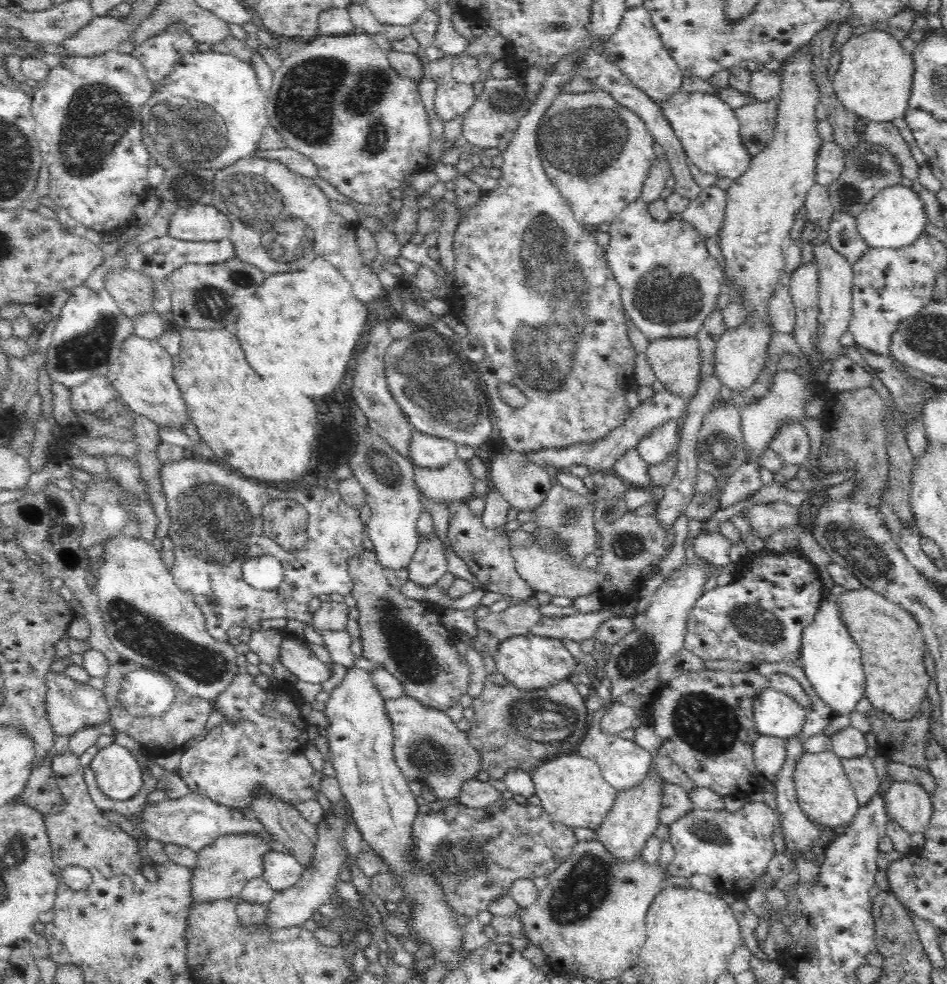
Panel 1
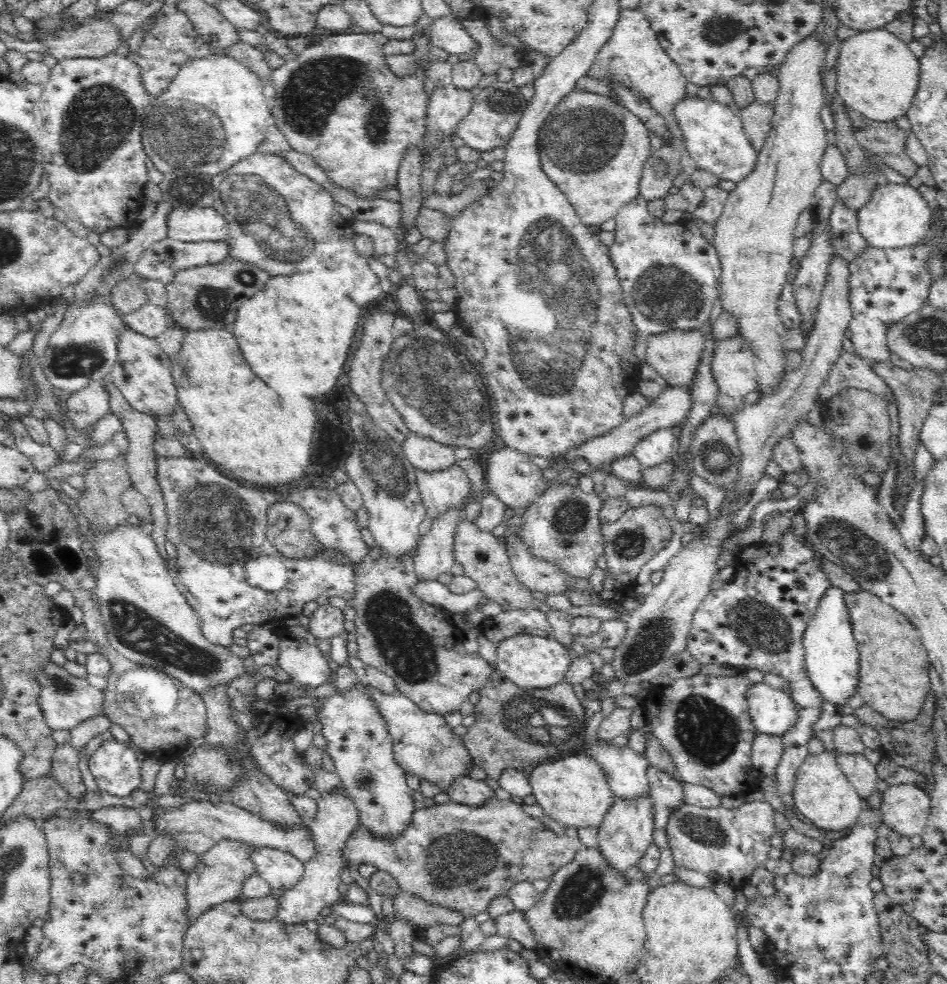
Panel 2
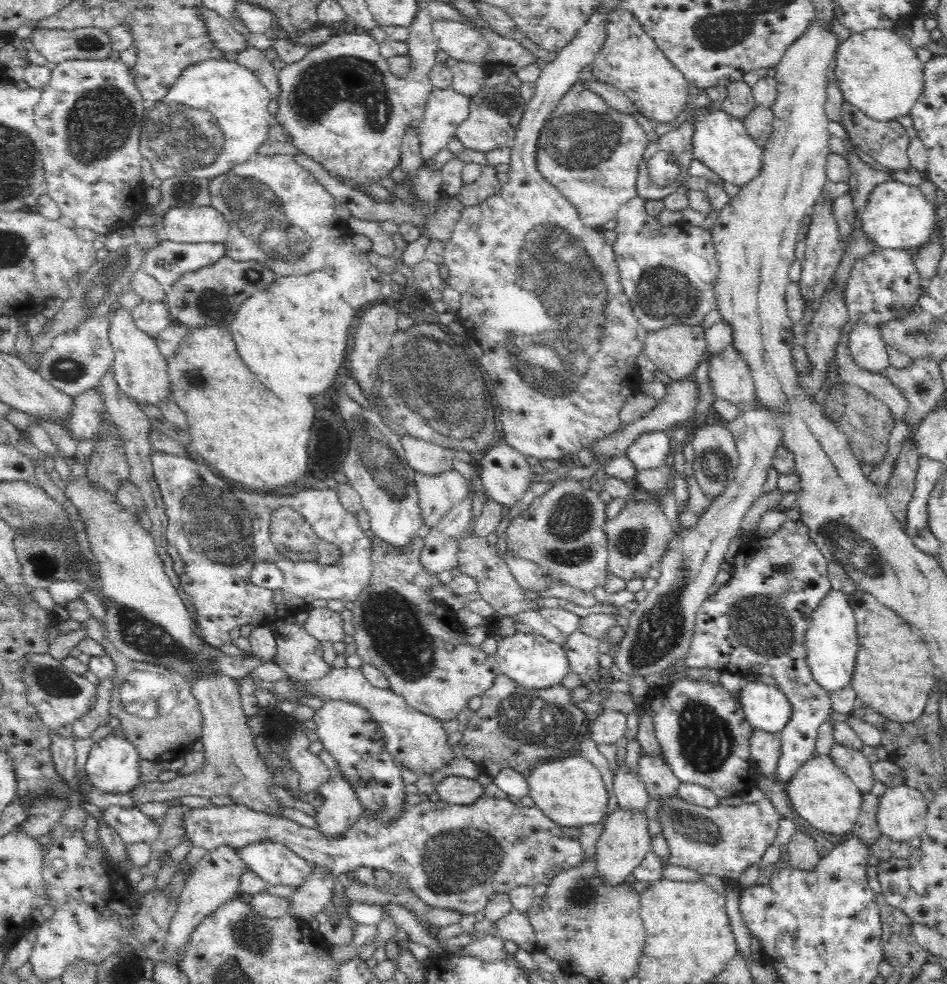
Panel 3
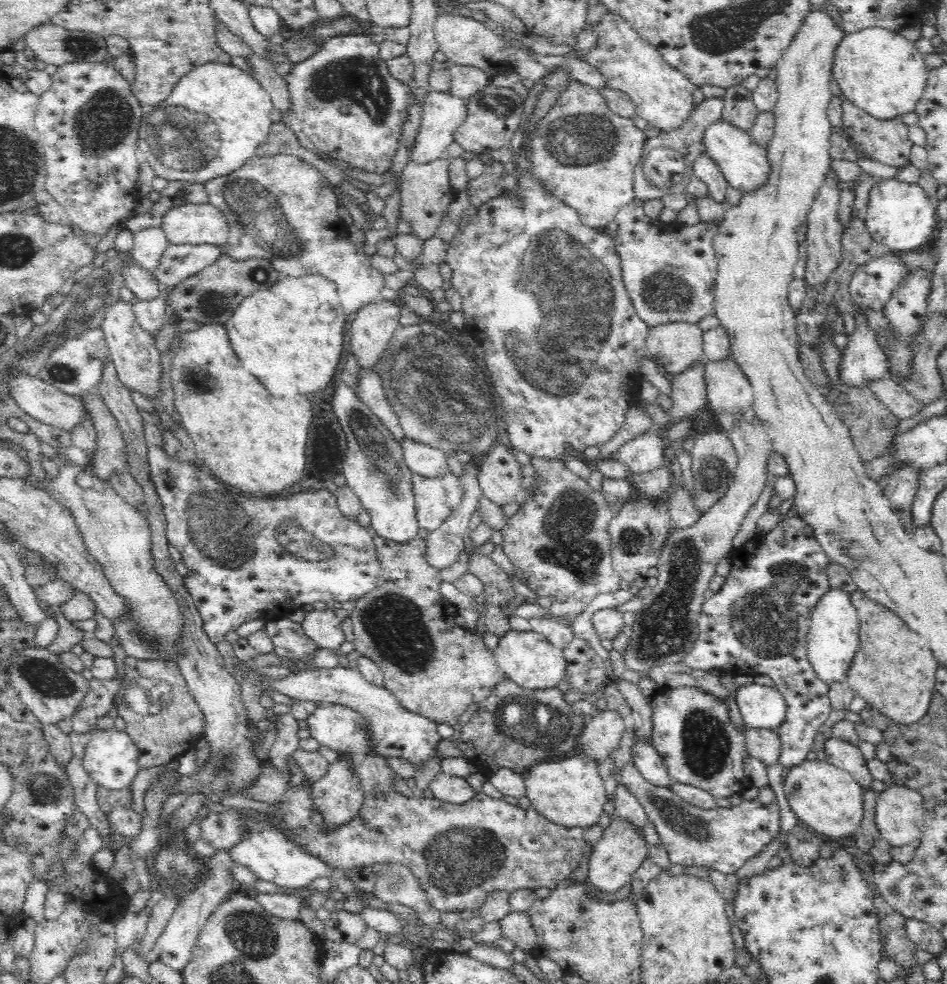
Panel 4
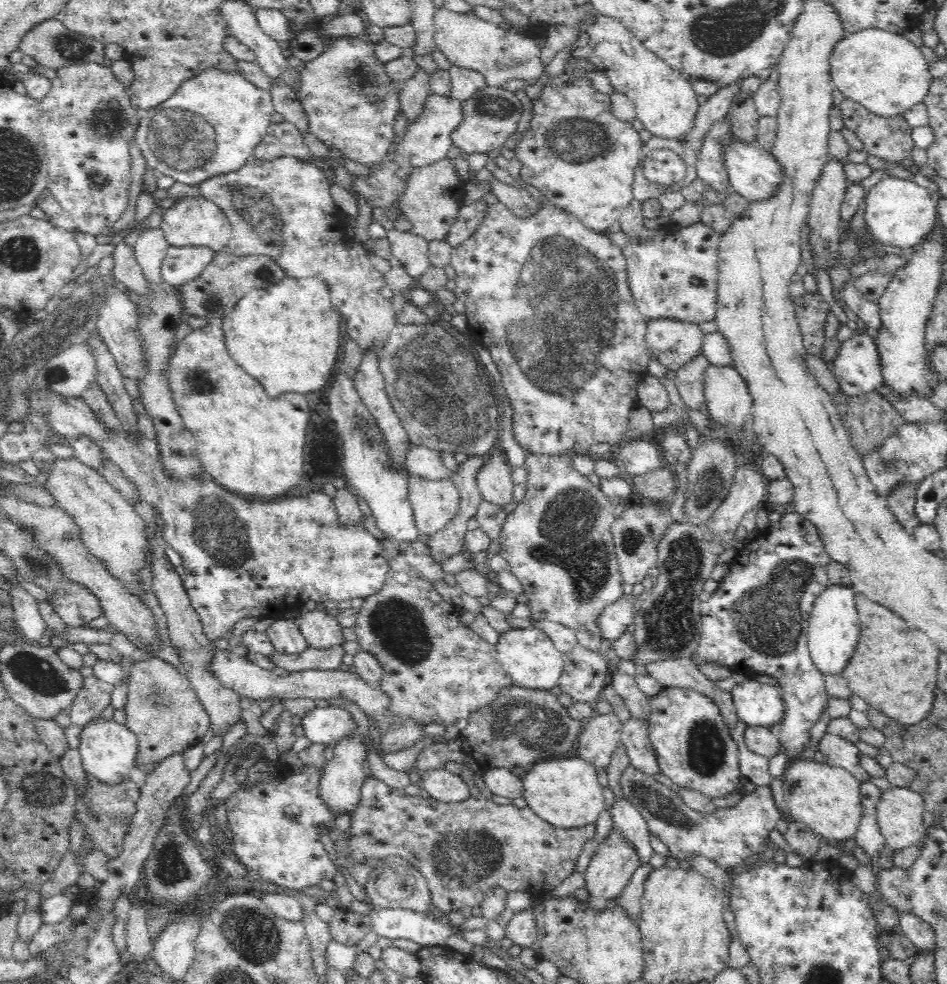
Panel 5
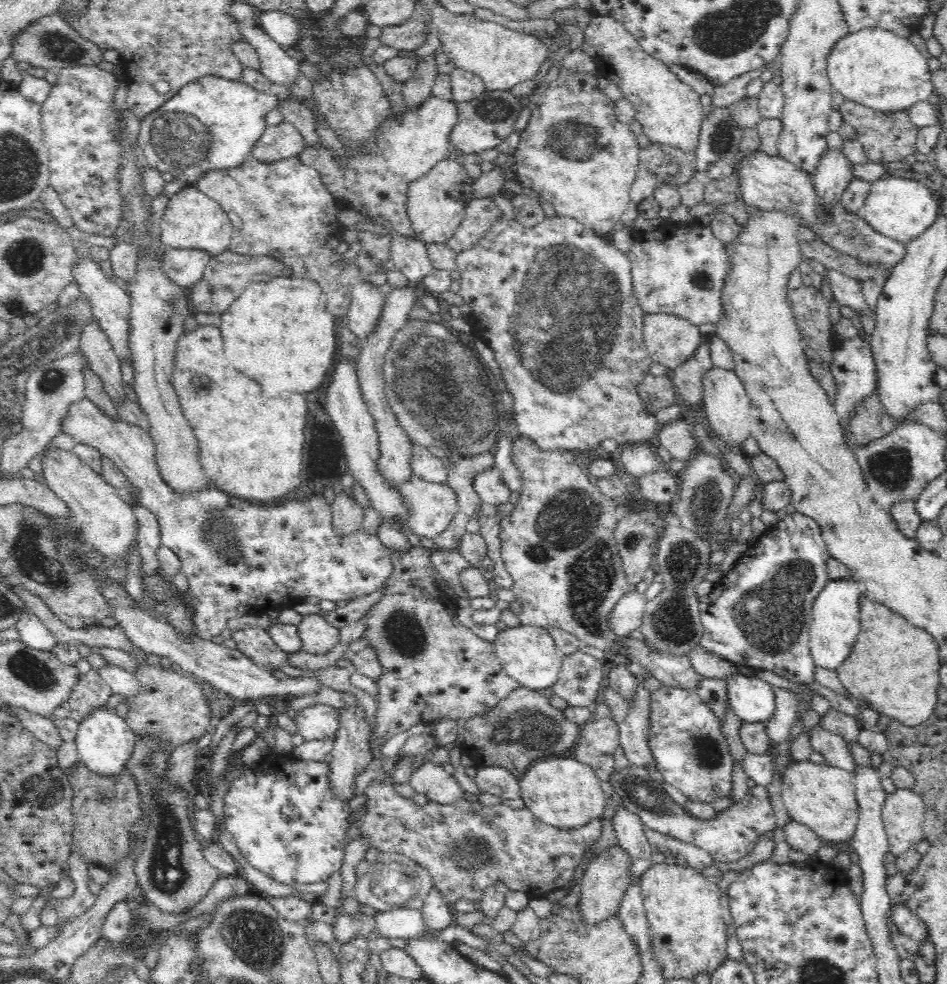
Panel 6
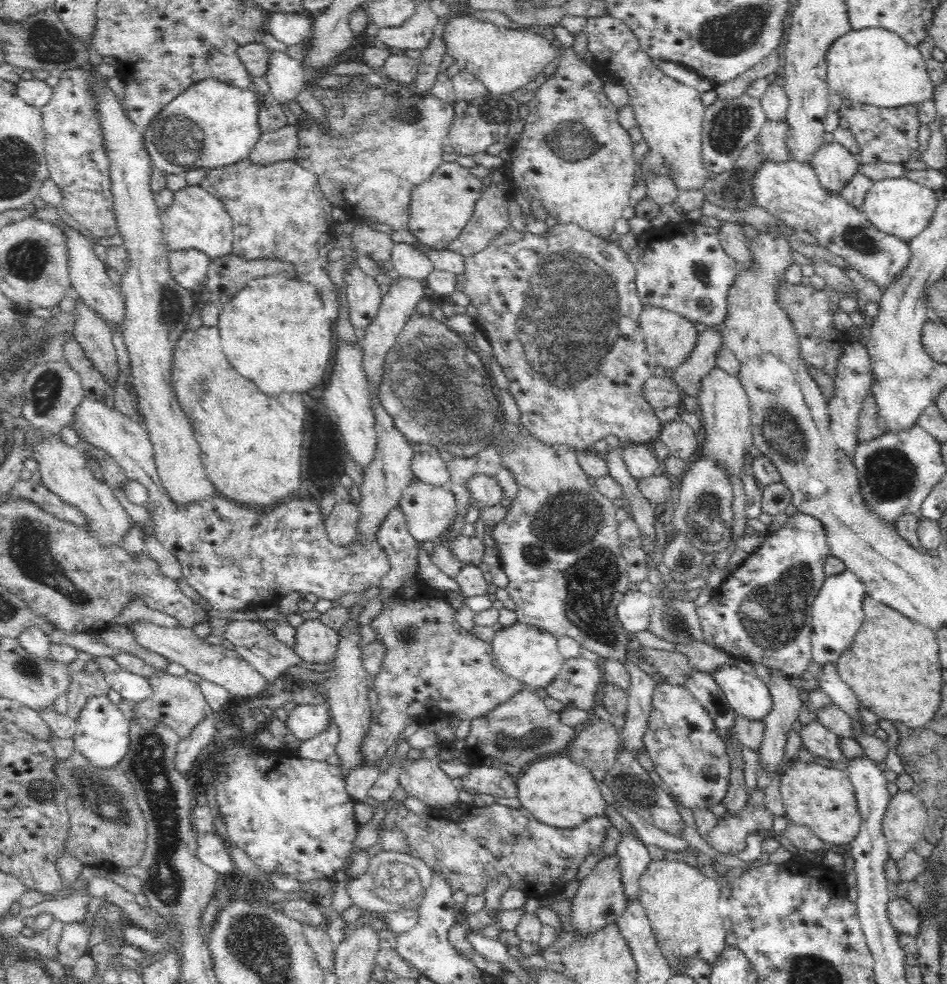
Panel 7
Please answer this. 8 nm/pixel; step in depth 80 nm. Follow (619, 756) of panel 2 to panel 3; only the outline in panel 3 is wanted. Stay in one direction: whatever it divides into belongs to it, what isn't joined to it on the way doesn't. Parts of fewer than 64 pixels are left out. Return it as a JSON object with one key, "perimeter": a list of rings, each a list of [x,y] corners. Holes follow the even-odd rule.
{"perimeter":[[[620,764],[620,771],[613,780],[613,790],[618,798],[618,807],[623,810],[644,812],[649,804],[649,792],[642,778],[632,777]]]}

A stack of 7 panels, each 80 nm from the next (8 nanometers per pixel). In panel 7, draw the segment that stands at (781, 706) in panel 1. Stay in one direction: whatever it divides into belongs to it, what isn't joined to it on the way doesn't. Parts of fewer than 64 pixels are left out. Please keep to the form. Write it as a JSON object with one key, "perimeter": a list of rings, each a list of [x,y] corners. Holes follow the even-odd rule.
{"perimeter":[[[725,664],[711,673],[711,676],[737,716],[763,721],[772,711],[773,701],[769,688],[757,674],[748,674],[738,666]]]}

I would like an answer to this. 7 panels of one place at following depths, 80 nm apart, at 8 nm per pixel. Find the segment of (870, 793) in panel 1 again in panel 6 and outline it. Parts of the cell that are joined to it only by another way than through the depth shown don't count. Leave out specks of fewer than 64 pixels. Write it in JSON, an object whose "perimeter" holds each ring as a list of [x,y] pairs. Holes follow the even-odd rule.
{"perimeter":[[[814,727],[810,732],[812,751],[819,752],[832,765],[852,773],[856,761],[850,753],[847,741],[838,734],[829,732],[822,727]]]}

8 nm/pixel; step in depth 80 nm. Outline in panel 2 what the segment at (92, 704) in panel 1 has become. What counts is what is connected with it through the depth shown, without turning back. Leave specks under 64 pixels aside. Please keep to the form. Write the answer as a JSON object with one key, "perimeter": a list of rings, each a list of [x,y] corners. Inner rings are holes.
{"perimeter":[[[50,660],[42,669],[36,670],[36,680],[41,692],[39,706],[47,726],[54,731],[73,729],[79,722],[88,720],[104,711],[104,692],[94,688],[86,680],[69,674],[64,667]]]}

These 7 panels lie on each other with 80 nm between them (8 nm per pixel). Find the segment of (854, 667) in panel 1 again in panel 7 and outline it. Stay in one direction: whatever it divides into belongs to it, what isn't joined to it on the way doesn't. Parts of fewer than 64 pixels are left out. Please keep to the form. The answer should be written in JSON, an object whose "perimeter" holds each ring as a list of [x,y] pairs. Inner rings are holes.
{"perimeter":[[[851,570],[827,575],[812,604],[811,647],[814,662],[818,664],[839,662],[853,638],[858,634],[865,612],[863,602],[867,598],[864,583]]]}

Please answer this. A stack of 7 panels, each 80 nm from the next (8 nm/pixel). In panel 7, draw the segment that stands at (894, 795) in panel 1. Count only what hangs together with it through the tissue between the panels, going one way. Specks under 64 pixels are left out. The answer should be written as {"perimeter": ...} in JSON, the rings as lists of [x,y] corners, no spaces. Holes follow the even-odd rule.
{"perimeter":[[[899,791],[892,797],[882,826],[889,858],[898,862],[907,852],[914,850],[927,824],[928,812],[914,794]]]}

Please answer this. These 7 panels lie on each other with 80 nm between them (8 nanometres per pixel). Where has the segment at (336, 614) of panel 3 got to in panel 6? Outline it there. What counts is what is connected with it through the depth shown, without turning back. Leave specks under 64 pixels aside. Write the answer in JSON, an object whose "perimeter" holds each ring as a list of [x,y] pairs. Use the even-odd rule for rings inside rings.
{"perimeter":[[[321,613],[304,615],[297,629],[302,651],[306,653],[326,654],[333,651],[340,640],[340,630],[330,625]]]}

